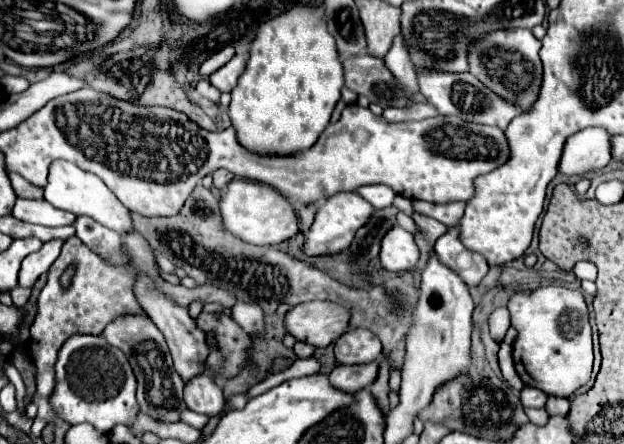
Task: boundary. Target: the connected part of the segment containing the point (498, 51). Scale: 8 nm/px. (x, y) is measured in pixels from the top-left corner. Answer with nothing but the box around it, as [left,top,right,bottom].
[469,29,543,113]

